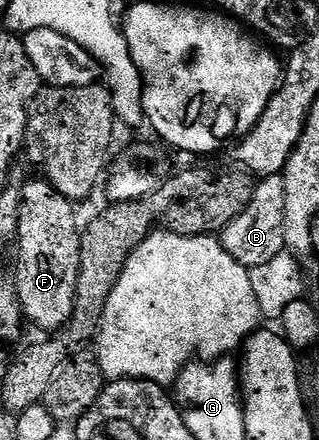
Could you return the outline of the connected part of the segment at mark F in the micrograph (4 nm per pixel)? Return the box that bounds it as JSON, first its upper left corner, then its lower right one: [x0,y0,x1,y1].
[16,176,82,332]

